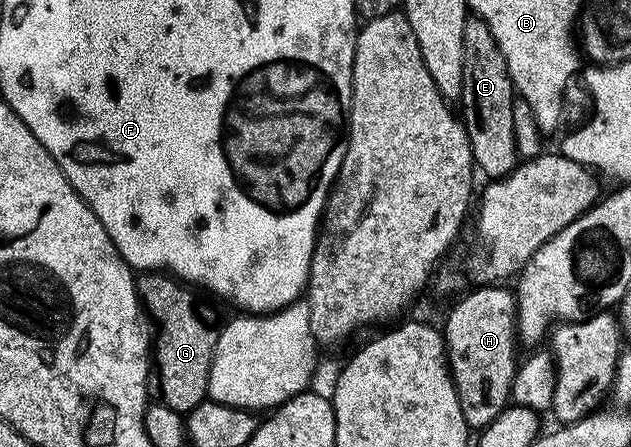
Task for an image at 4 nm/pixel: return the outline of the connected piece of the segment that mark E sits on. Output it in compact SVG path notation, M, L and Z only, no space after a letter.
M466 16L463 23L463 91L459 98L459 117L467 131L474 166L486 173L486 178L505 177L517 168L519 156L516 149L515 123L518 114L513 113L515 90L507 71L507 59L491 35L491 27L482 17Z

